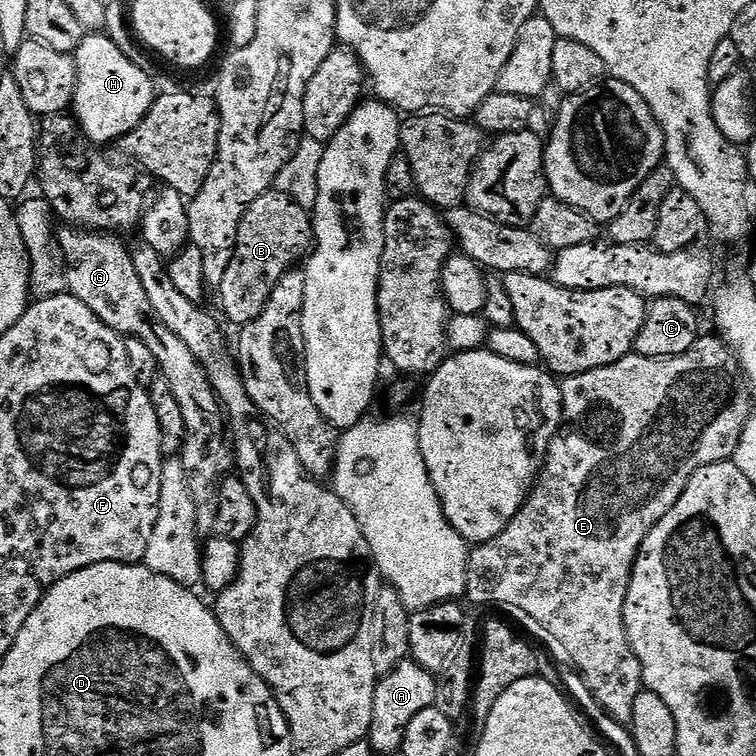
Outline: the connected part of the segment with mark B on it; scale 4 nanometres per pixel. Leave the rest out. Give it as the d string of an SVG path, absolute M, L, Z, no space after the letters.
M273 190L262 194L262 198L255 200L246 210L238 226L234 258L230 258L230 266L218 289L220 308L225 316L223 319L228 319L235 326L254 322L254 318L258 318L258 314L266 310L266 302L274 286L278 286L281 278L293 271L313 248L314 233L310 212L285 193Z

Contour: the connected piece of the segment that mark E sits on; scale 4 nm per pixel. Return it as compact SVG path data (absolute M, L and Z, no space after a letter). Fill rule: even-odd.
M701 335L699 340L686 350L686 354L674 358L646 358L629 354L610 366L602 366L598 370L590 370L586 374L567 377L560 384L562 394L562 406L564 418L560 425L560 431L552 439L552 445L548 447L548 456L544 459L544 468L536 477L536 485L528 495L528 500L518 510L518 514L508 523L506 530L498 534L498 538L490 538L490 542L475 545L468 554L468 587L466 596L473 605L486 606L493 604L496 608L512 608L516 616L520 616L522 623L528 627L527 635L535 638L547 651L552 651L551 659L557 665L565 669L572 669L581 676L582 682L590 690L590 694L600 703L610 716L618 723L631 725L634 714L634 698L645 691L642 678L642 666L634 654L634 650L628 641L626 634L626 622L624 621L624 607L626 606L626 594L632 577L632 567L640 553L642 542L650 534L650 530L682 498L690 478L702 466L722 464L731 461L736 454L736 447L740 445L742 430L746 430L746 422L754 411L752 404L753 389L748 387L748 380L744 377L744 371L740 365L740 359L733 352L731 346L719 335Z

